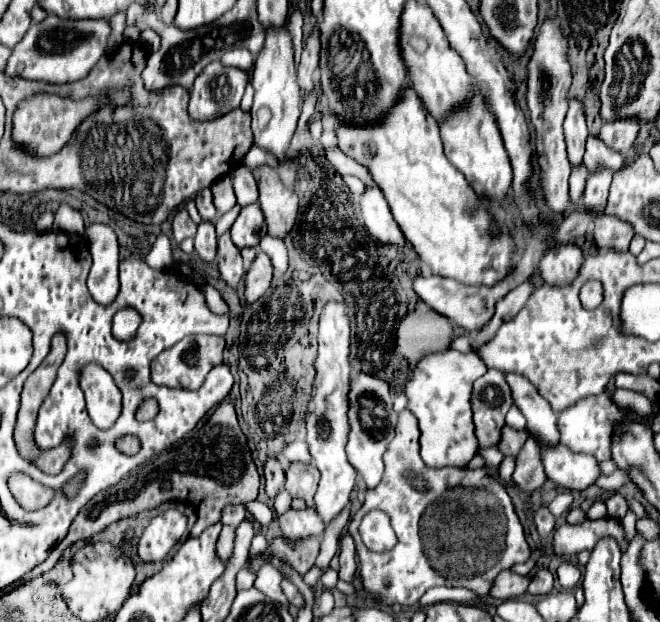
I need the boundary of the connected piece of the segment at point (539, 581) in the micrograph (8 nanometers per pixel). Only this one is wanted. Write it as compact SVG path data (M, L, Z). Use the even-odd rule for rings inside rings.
M540 568L540 570L532 576L532 582L530 582L530 586L528 586L528 592L534 594L534 596L550 594L550 590L552 590L552 582L554 582L554 578L552 578L549 569Z

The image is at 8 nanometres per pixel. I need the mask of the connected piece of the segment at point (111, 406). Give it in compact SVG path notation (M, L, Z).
M86 364L80 372L80 388L86 396L88 414L94 426L108 430L120 416L122 394L112 376L98 364Z

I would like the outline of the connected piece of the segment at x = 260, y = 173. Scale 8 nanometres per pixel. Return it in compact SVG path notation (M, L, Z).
M260 166L254 170L254 178L258 182L258 190L260 190L258 204L264 212L268 234L286 238L294 230L300 214L296 192L288 190L282 184L276 168Z

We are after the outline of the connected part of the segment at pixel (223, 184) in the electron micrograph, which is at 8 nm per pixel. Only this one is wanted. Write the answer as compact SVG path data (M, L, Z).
M228 176L218 178L216 184L212 184L212 194L214 194L214 206L218 210L218 216L226 214L236 204L236 196L234 196L232 182Z

